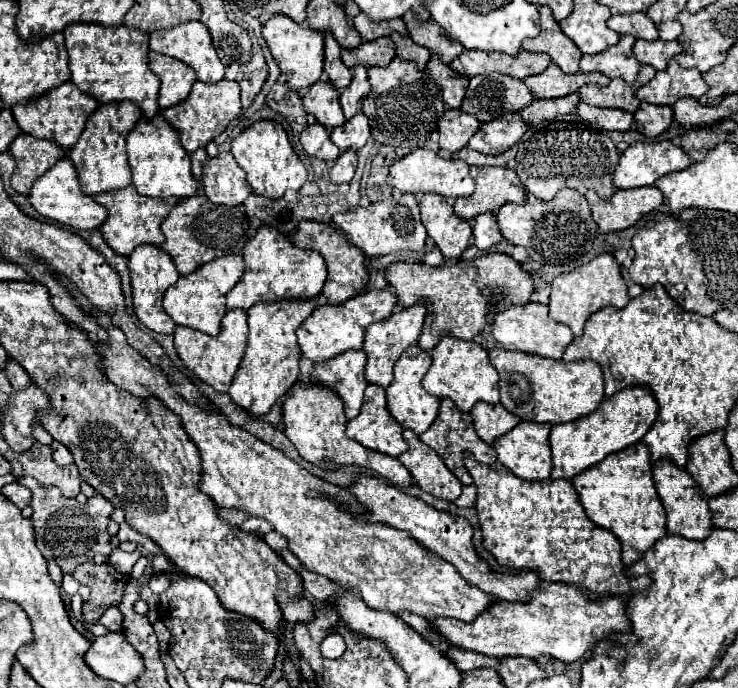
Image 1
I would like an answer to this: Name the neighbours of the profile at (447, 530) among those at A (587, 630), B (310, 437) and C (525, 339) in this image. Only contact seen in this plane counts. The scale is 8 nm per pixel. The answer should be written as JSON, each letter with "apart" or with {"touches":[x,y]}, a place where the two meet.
{"A":{"touches":[519,599]},"B":{"touches":[389,483]},"C":"apart"}

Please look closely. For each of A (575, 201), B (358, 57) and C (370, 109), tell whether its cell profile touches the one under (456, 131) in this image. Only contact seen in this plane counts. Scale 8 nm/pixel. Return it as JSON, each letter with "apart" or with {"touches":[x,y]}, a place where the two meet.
{"A":"apart","B":"apart","C":{"touches":[439,119]}}

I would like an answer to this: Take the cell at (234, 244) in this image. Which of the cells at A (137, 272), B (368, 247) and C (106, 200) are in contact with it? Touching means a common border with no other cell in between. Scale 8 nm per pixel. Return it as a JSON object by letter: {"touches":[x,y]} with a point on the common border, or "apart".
{"A":{"touches":[171,260]},"B":"apart","C":{"touches":[161,229]}}

